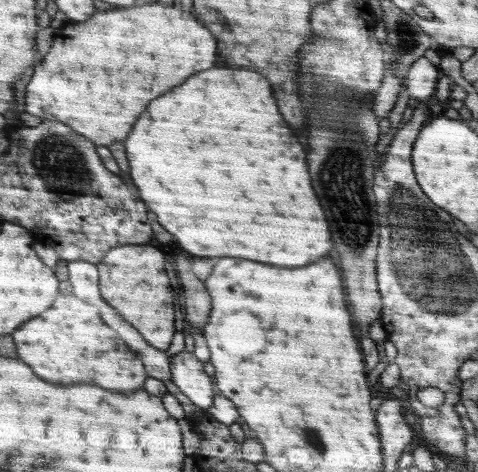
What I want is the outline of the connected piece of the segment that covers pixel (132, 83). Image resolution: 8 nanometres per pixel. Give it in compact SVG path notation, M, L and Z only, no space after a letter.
M156 2L156 4L146 4L142 8L120 8L120 10L112 10L112 12L104 12L104 14L98 12L92 20L72 22L70 26L64 28L64 34L62 32L58 34L58 42L54 46L54 52L50 52L46 56L46 62L42 64L42 68L36 70L36 76L30 82L30 86L28 86L28 112L34 114L34 116L46 118L46 120L64 120L66 124L72 124L72 128L76 128L80 134L88 136L92 142L102 144L102 146L110 146L112 142L126 140L130 136L130 132L134 130L132 126L136 126L136 122L148 110L148 106L152 104L152 100L164 96L174 86L184 84L190 76L194 76L194 74L198 74L202 70L214 68L216 60L218 60L218 48L220 48L218 38L214 36L214 32L210 28L206 28L196 16L192 16L192 14L188 14L184 10L178 10L174 6L164 6L164 4Z

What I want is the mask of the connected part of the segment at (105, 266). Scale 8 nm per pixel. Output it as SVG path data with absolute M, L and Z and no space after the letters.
M134 244L124 245L107 255L99 265L102 272L102 294L104 298L126 316L130 324L134 324L149 344L160 350L170 350L176 336L176 302L172 282L166 270L164 252L154 246Z

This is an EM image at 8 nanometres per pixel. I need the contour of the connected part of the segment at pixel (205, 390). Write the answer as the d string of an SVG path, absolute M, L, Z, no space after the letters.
M186 349L172 356L171 360L174 383L181 392L198 407L211 409L216 402L215 378L206 372L204 362Z

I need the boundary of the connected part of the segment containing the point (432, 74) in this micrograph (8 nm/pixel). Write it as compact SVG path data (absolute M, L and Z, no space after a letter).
M422 56L410 65L407 75L407 93L410 98L425 101L436 92L438 70L428 58Z

